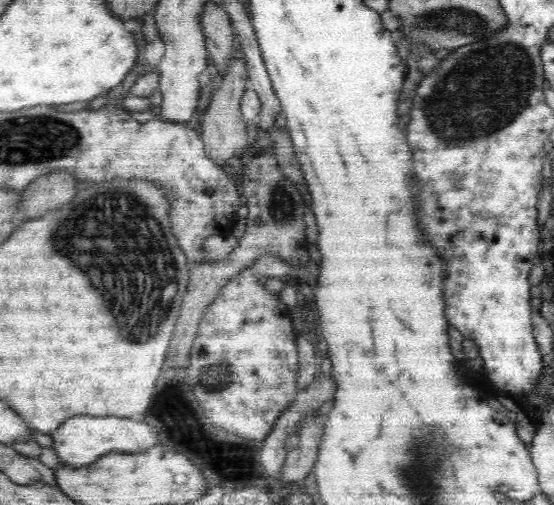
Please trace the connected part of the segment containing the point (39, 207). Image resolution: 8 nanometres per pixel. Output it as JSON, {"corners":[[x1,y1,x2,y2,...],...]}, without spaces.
{"corners":[[56,170,36,178,25,189,20,190,21,204,17,208,19,222,44,216,44,214,60,208,66,202,70,202,75,196,77,182,77,177,72,172,65,170]]}

